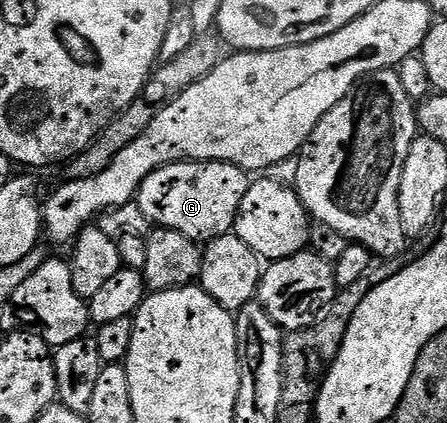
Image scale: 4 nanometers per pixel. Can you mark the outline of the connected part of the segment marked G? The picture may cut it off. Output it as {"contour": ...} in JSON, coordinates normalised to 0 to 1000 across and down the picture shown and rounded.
{"contour":[[[421,381],[376,385],[324,418],[311,442],[306,482],[338,532],[394,546],[438,570],[470,570],[519,553],[539,475],[557,440],[555,407],[519,385]]]}

